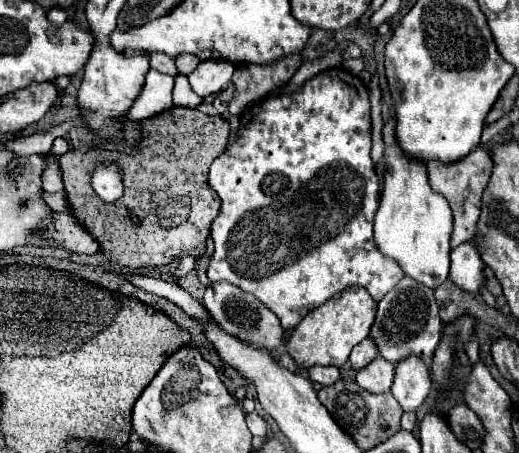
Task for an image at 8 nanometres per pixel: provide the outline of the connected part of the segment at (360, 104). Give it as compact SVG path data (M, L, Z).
M341 67L321 71L319 75L309 79L297 93L279 95L279 97L275 97L275 93L273 93L265 101L251 105L249 109L245 109L245 113L241 113L241 131L239 131L237 141L221 157L217 157L209 169L209 185L217 191L219 199L221 199L221 211L211 225L215 253L211 257L207 277L211 283L227 281L227 283L233 283L235 287L243 289L245 293L255 295L263 305L267 305L283 321L281 325L285 329L295 329L309 311L313 311L315 307L319 307L321 303L325 303L327 299L331 299L333 295L337 295L339 291L343 291L349 285L365 287L371 293L371 297L375 301L379 301L403 277L401 269L397 265L393 265L393 261L389 261L387 257L381 257L381 253L377 251L377 245L373 241L373 217L379 207L381 179L379 179L379 175L375 171L375 163L371 159L371 117L369 117L367 93L369 93L367 85L357 75L353 75Z

